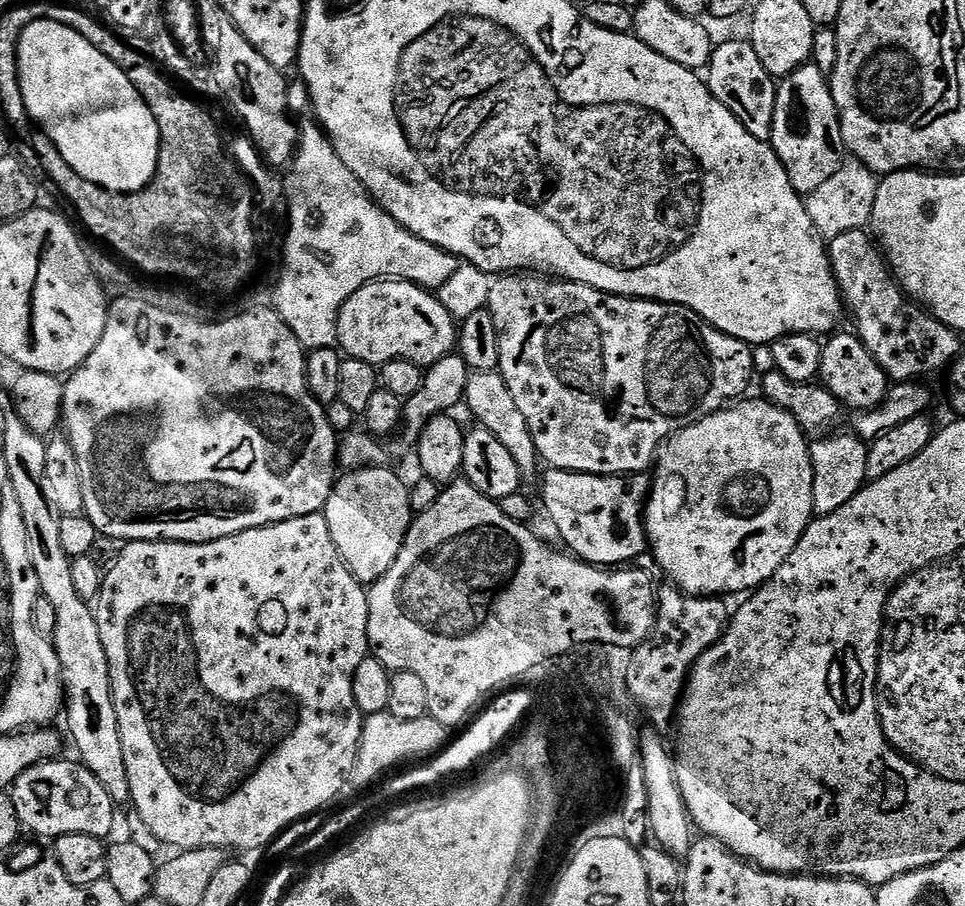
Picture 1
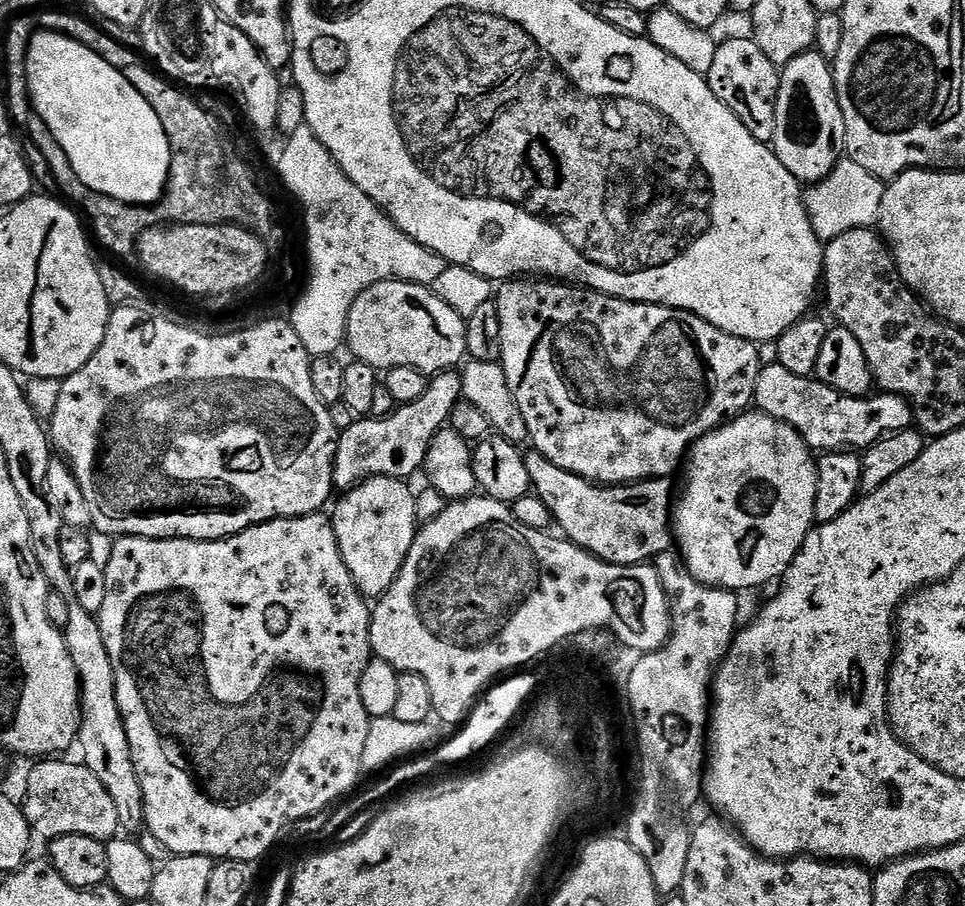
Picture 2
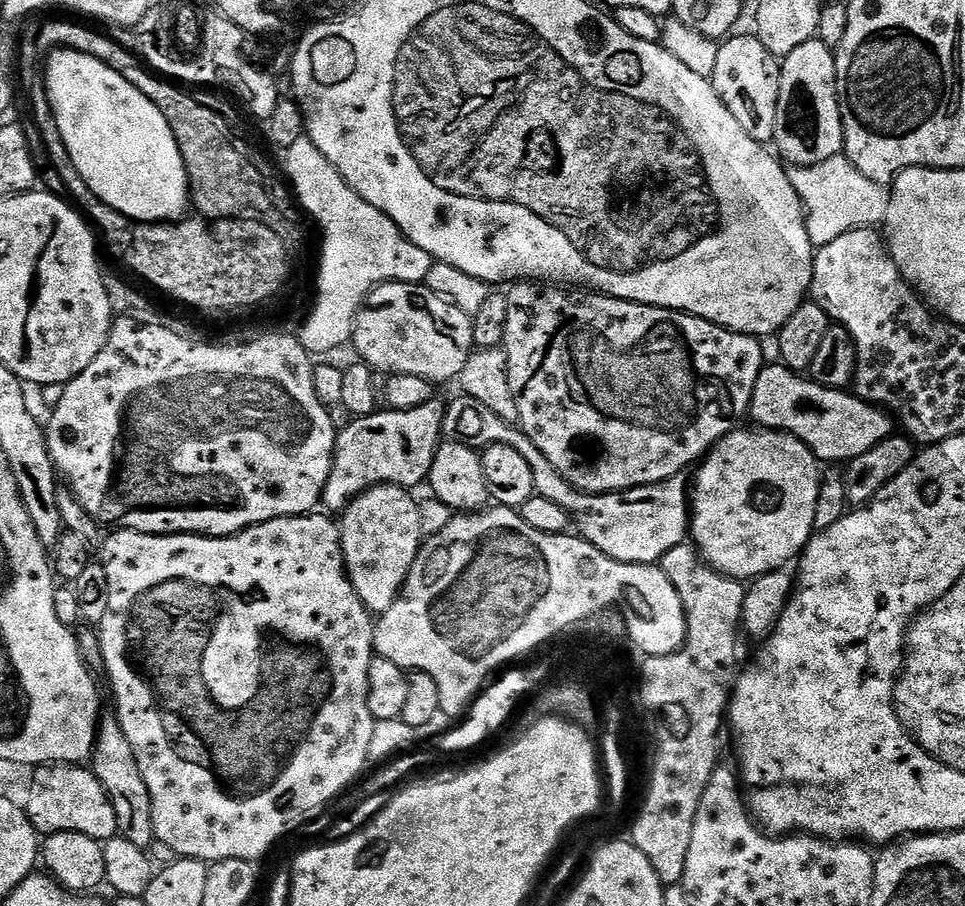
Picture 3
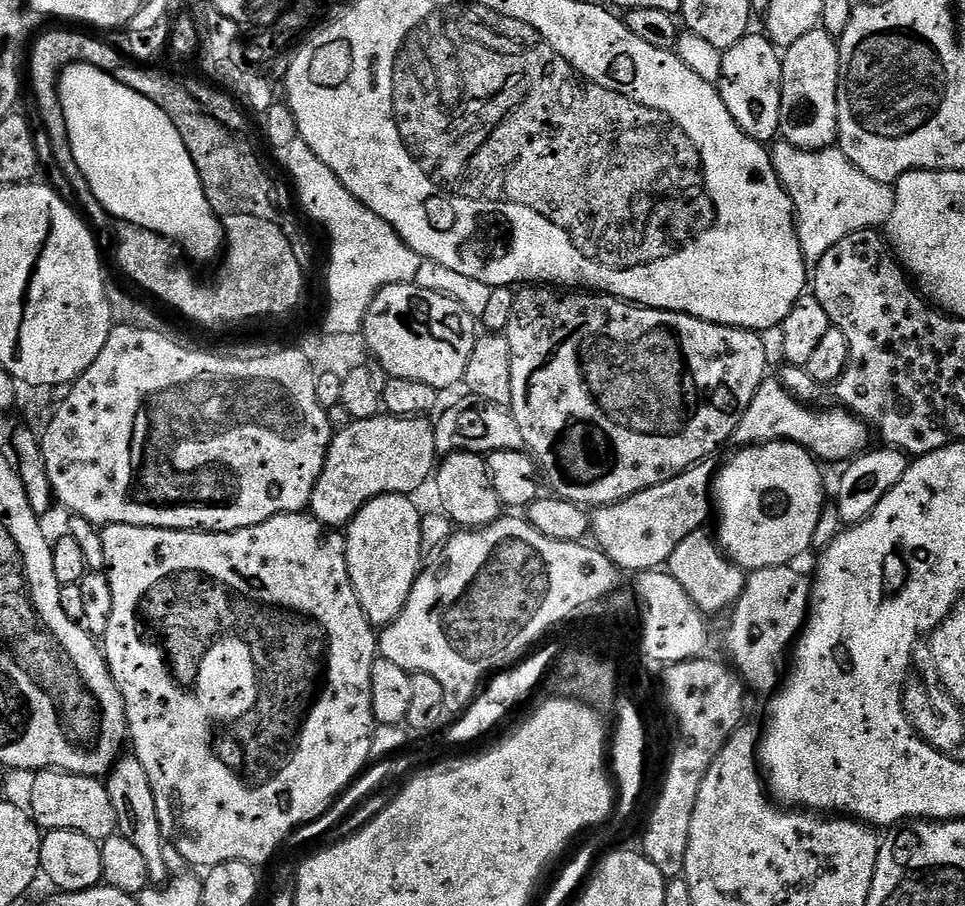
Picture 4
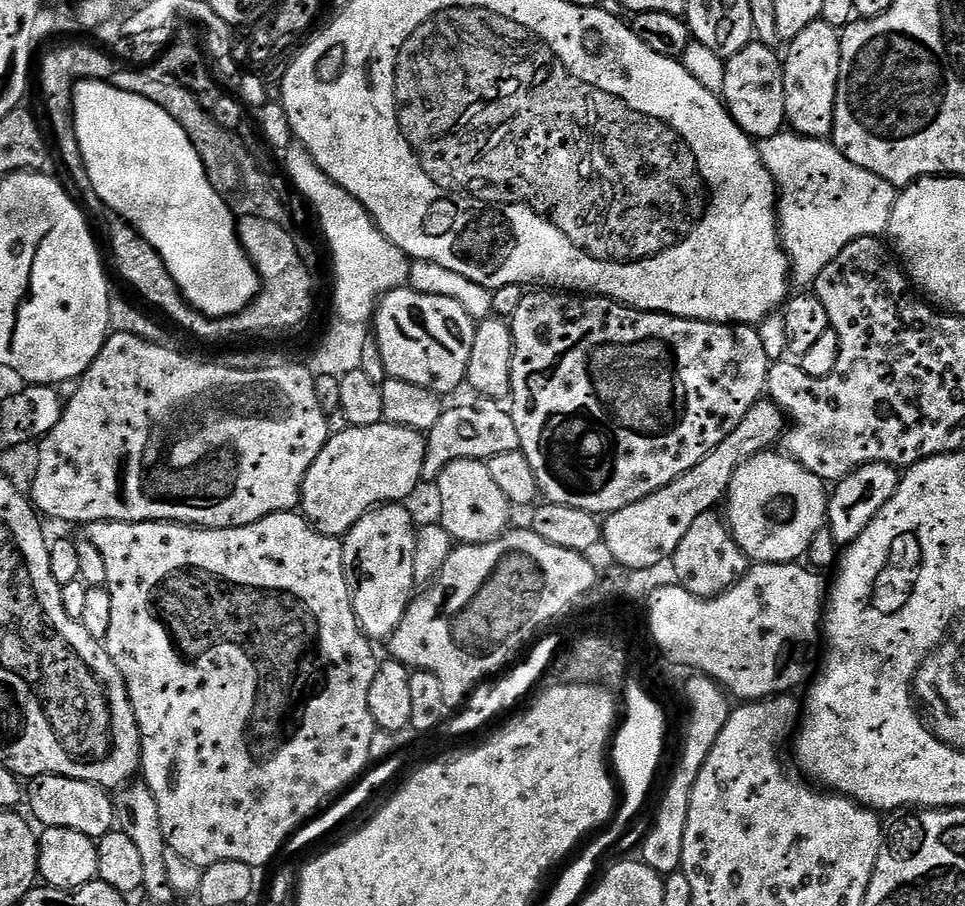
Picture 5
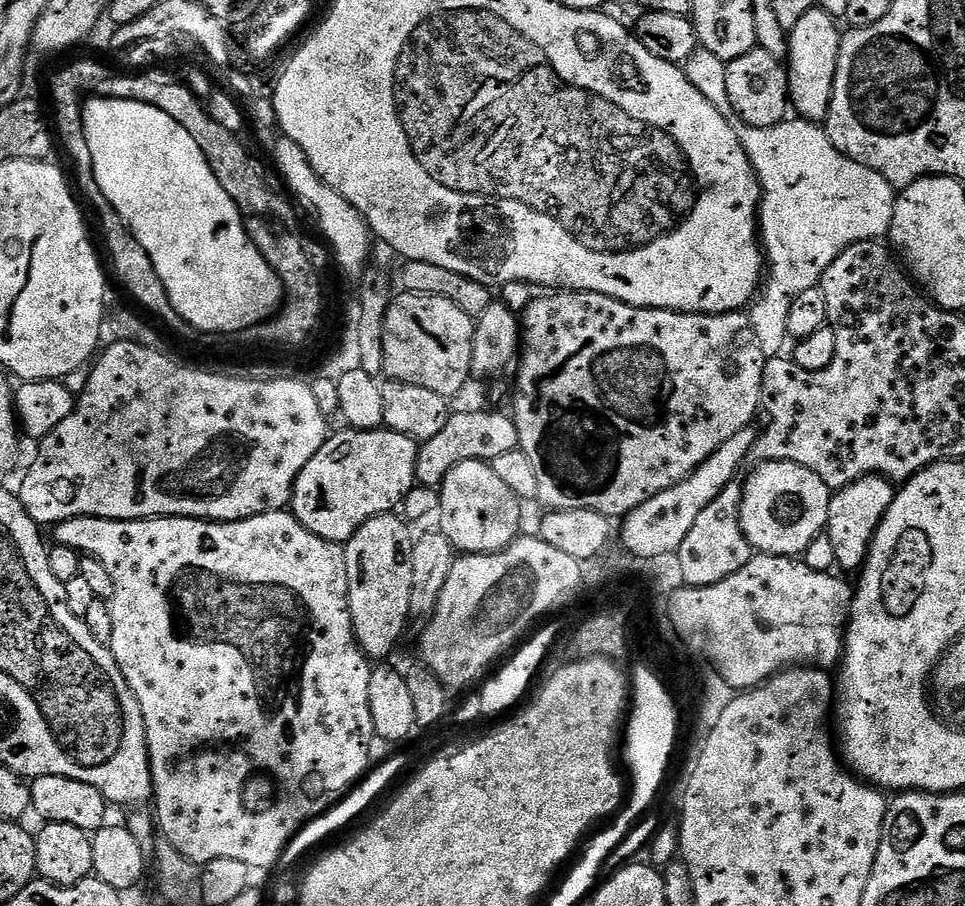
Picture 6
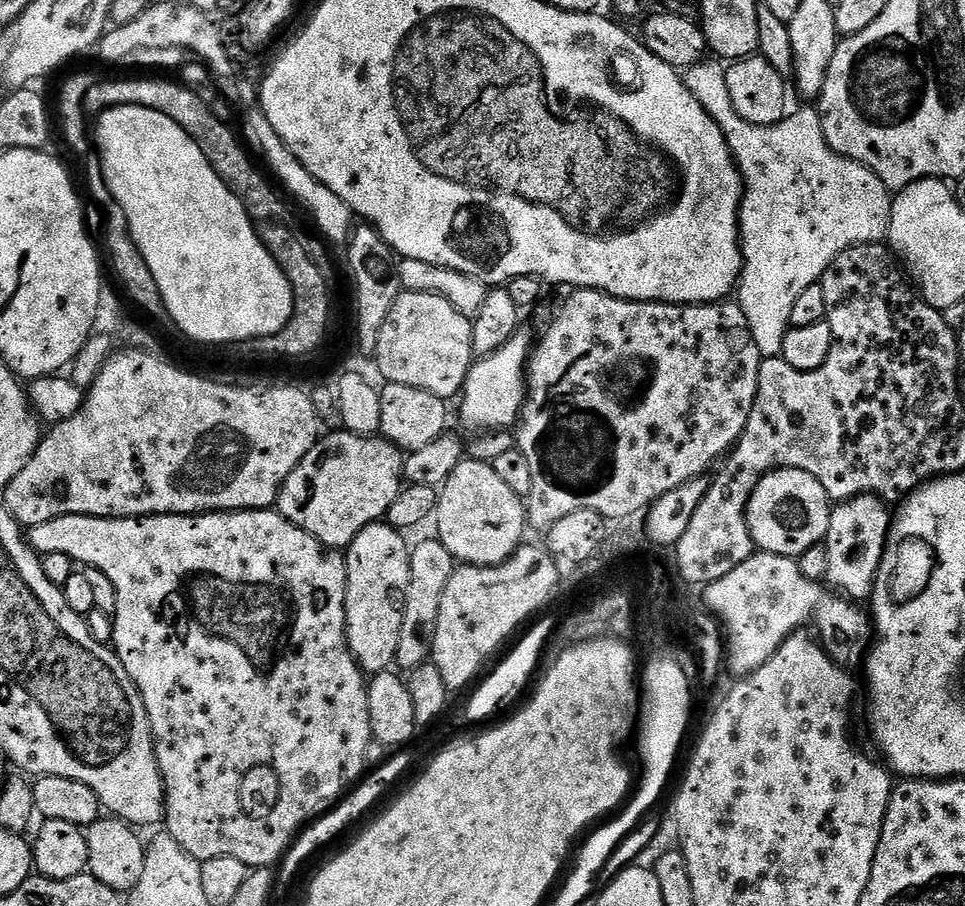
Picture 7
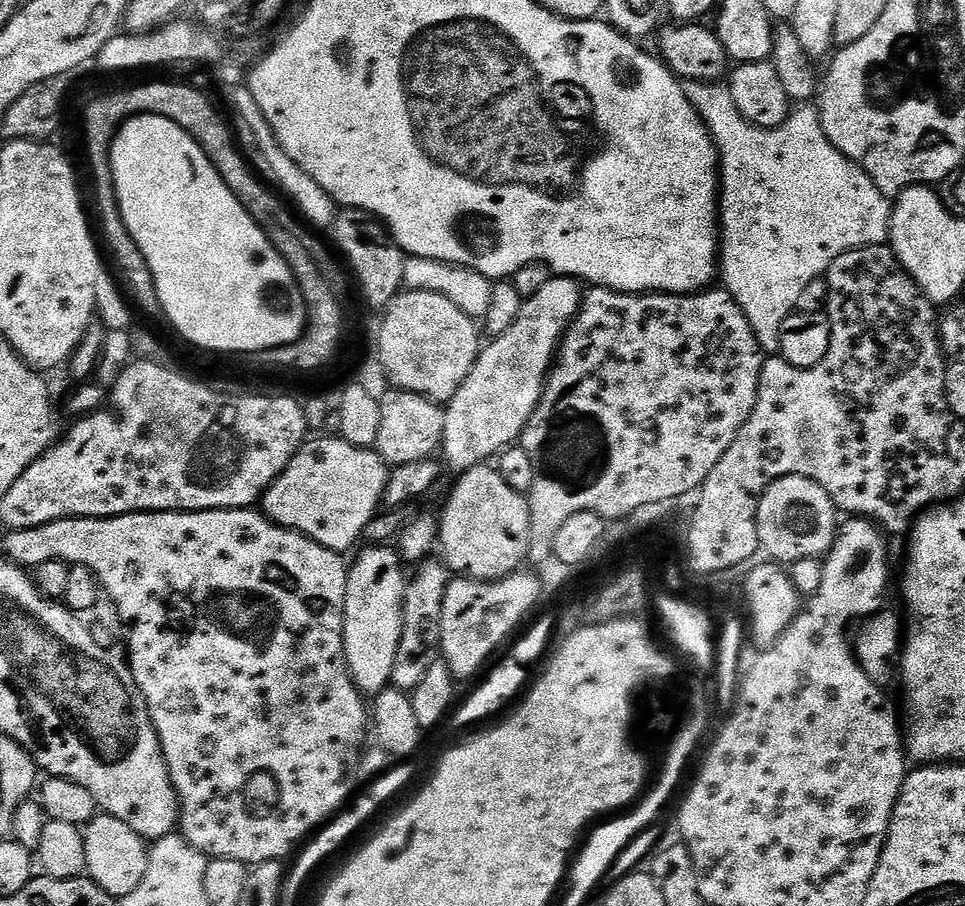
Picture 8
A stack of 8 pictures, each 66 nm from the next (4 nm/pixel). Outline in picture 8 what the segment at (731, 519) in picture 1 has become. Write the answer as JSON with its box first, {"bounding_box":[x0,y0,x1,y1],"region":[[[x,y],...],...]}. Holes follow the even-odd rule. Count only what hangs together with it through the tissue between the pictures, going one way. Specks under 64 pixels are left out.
{"bounding_box":[760,478,838,562],"region":[[[803,478],[776,480],[760,500],[760,546],[776,562],[791,562],[827,554],[832,548],[838,509],[818,482]]]}

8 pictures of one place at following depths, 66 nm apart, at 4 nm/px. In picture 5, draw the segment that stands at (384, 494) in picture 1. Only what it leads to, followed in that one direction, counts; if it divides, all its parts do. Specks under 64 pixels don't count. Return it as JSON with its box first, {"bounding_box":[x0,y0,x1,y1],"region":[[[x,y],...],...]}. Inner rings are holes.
{"bounding_box":[343,503,417,642],"region":[[[403,503],[382,504],[378,508],[365,514],[348,535],[343,537],[344,542],[344,569],[348,575],[348,585],[352,591],[352,605],[354,614],[360,623],[364,635],[373,642],[387,641],[394,634],[394,630],[402,622],[408,605],[414,599],[414,590],[417,587],[414,576],[414,552],[417,522],[412,521],[413,513],[405,508]]]}

